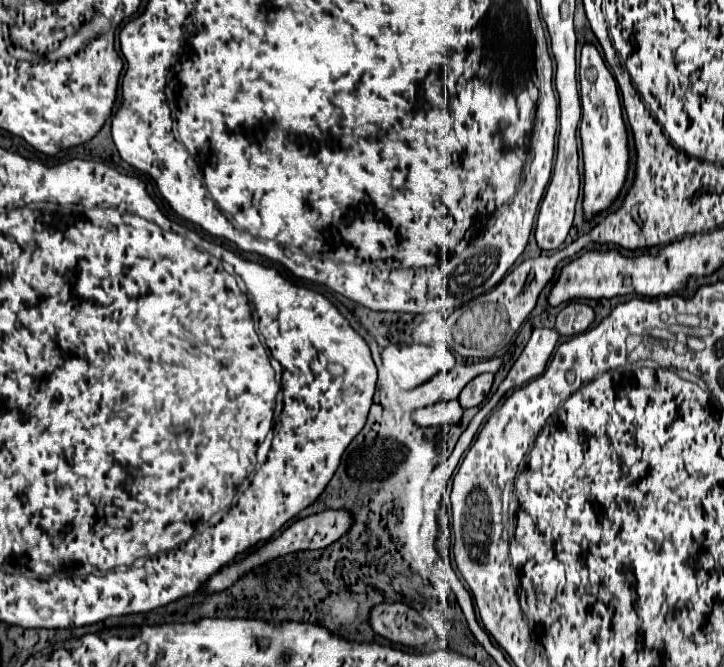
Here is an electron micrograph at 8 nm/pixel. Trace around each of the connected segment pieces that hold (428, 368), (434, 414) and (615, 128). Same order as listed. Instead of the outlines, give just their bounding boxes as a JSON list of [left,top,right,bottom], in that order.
[[381,344,455,390],[411,400,461,426],[579,44,629,220]]

